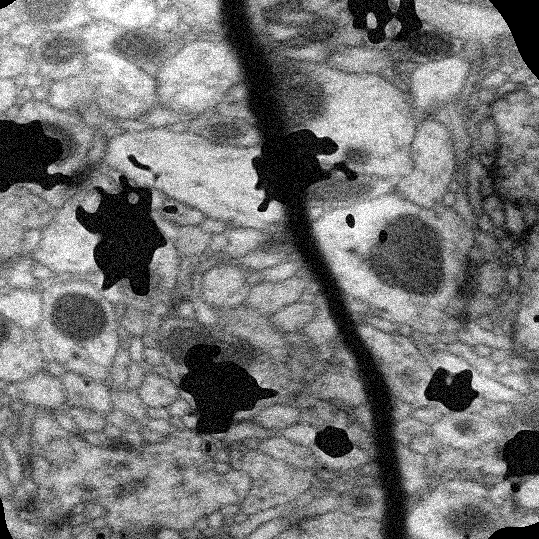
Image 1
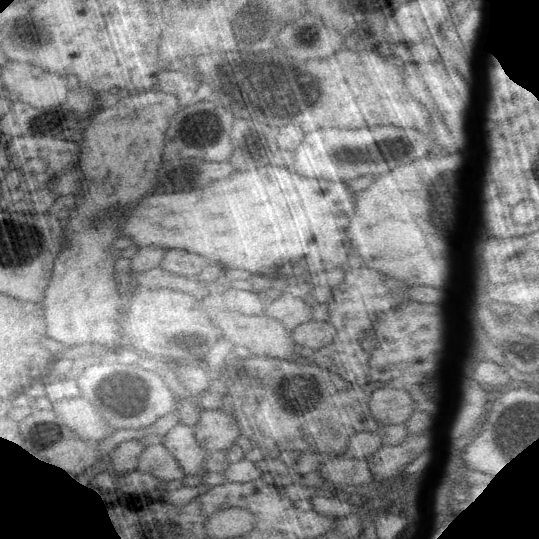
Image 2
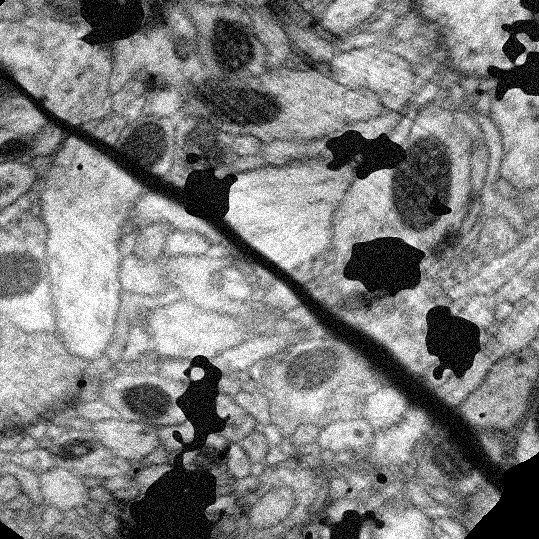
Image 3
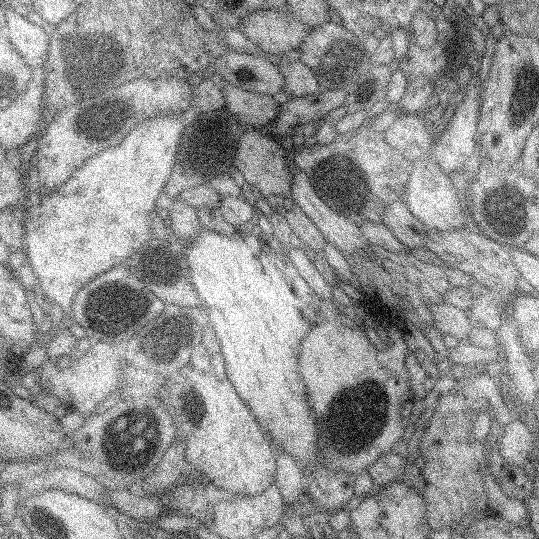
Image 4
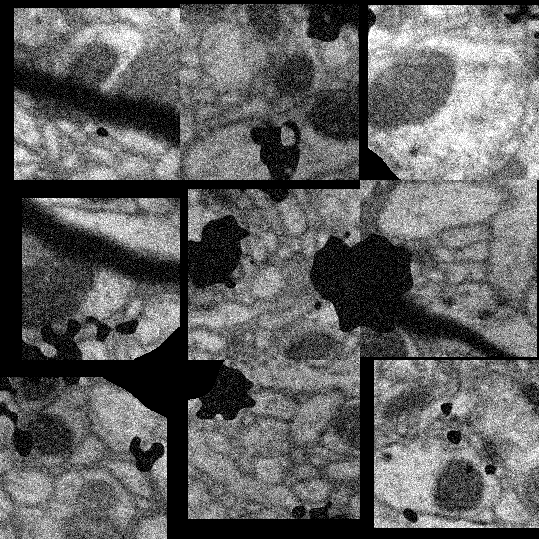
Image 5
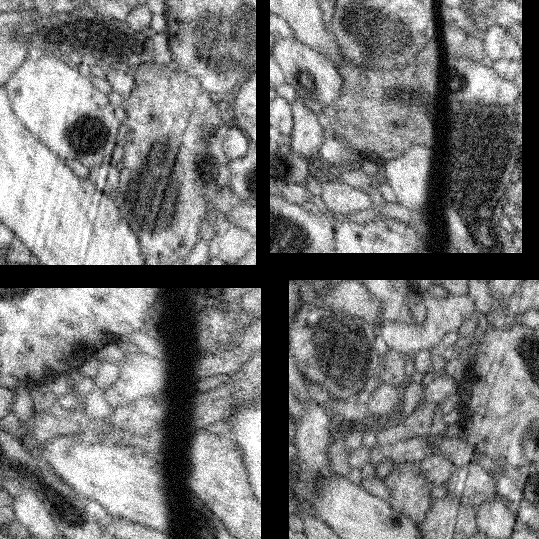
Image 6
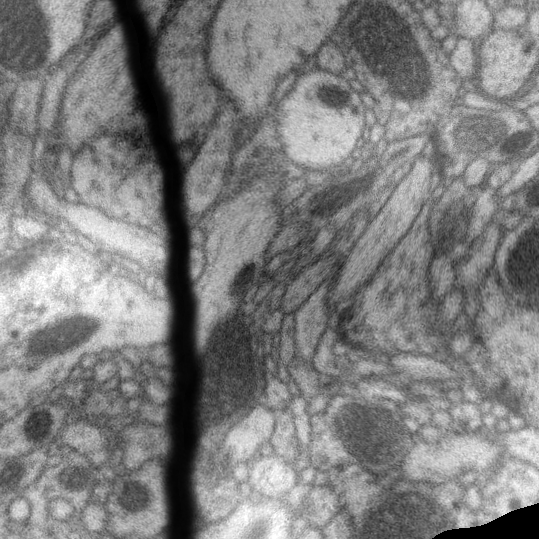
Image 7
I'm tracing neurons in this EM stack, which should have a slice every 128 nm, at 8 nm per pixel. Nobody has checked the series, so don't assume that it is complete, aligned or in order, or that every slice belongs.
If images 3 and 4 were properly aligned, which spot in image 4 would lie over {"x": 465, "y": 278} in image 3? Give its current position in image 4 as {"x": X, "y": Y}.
{"x": 448, "y": 379}

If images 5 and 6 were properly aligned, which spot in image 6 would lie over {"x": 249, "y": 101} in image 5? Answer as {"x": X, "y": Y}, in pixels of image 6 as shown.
{"x": 127, "y": 426}

